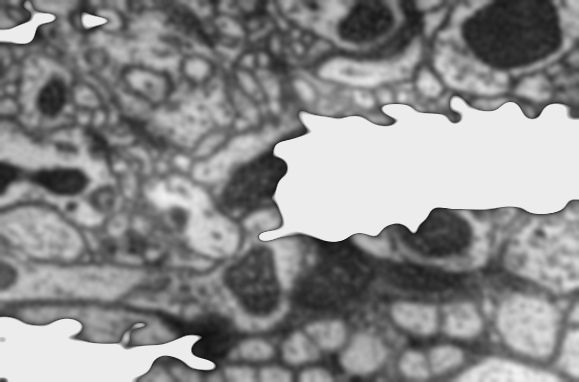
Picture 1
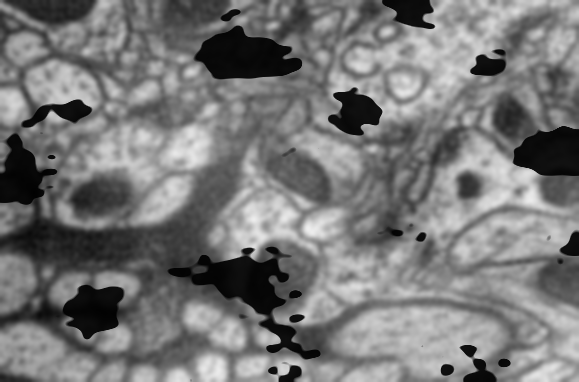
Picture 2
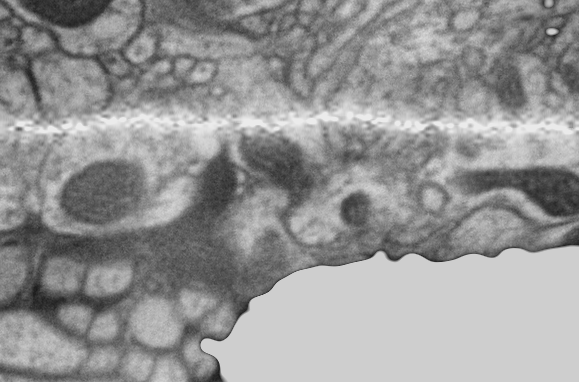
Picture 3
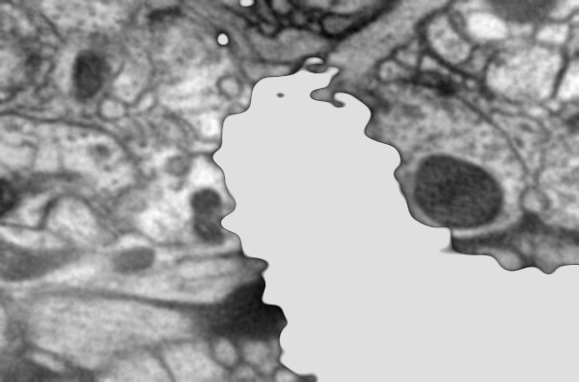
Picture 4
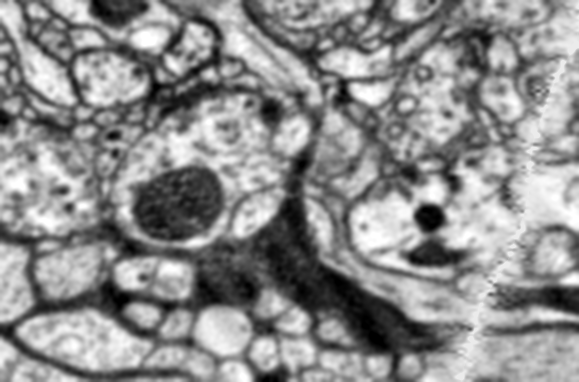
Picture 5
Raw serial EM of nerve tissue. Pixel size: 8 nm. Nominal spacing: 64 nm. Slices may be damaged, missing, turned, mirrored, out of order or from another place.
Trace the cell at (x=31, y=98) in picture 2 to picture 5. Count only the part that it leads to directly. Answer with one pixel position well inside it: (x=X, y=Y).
(x=103, y=80)

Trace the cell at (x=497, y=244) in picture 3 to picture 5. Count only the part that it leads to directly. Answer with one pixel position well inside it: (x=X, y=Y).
(x=557, y=253)

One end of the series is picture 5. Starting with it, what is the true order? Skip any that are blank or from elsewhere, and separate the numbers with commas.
5, 4, 3, 1, 2

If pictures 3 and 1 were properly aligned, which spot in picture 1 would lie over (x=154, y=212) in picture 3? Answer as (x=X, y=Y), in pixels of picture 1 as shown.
(x=375, y=242)

